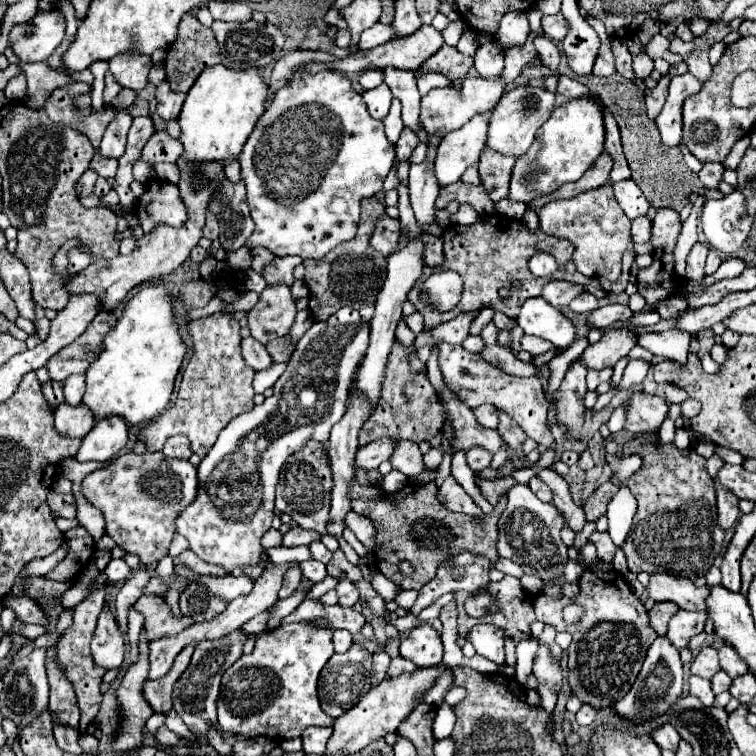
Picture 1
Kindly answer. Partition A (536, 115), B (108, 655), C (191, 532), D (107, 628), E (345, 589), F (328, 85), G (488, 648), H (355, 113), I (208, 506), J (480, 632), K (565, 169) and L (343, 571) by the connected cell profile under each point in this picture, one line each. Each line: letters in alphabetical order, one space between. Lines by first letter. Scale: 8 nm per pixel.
A
B D
C I
E
F H
G J
K
L

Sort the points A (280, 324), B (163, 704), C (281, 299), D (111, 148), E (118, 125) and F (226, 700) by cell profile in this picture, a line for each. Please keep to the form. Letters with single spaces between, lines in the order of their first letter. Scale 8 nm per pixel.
A C
B
D E
F

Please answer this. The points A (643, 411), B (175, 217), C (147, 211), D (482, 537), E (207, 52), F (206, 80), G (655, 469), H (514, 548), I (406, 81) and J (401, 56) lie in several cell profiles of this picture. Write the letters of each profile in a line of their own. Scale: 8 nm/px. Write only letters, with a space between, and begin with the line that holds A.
A
B C
D
E
F
G
H
I
J

